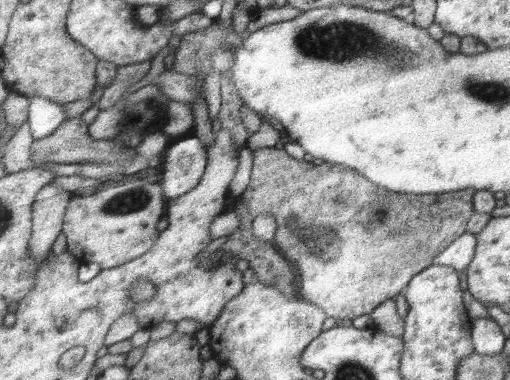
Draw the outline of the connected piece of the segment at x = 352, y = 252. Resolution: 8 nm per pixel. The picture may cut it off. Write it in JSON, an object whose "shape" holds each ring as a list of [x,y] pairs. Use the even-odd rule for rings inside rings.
{"shape":[[[259,148],[257,152],[253,152],[249,186],[239,198],[247,204],[249,218],[255,220],[261,214],[275,216],[277,232],[273,244],[285,258],[291,260],[291,264],[299,272],[297,294],[303,300],[325,308],[325,312],[329,312],[329,316],[337,322],[373,314],[381,304],[385,304],[387,300],[395,300],[397,294],[409,288],[415,276],[431,268],[437,256],[469,230],[469,222],[475,216],[475,194],[479,192],[471,188],[439,196],[407,194],[407,198],[403,200],[403,194],[389,192],[369,182],[365,176],[355,174],[355,170],[339,164],[309,164],[291,158],[287,150]],[[403,202],[409,214],[399,214]]]}

